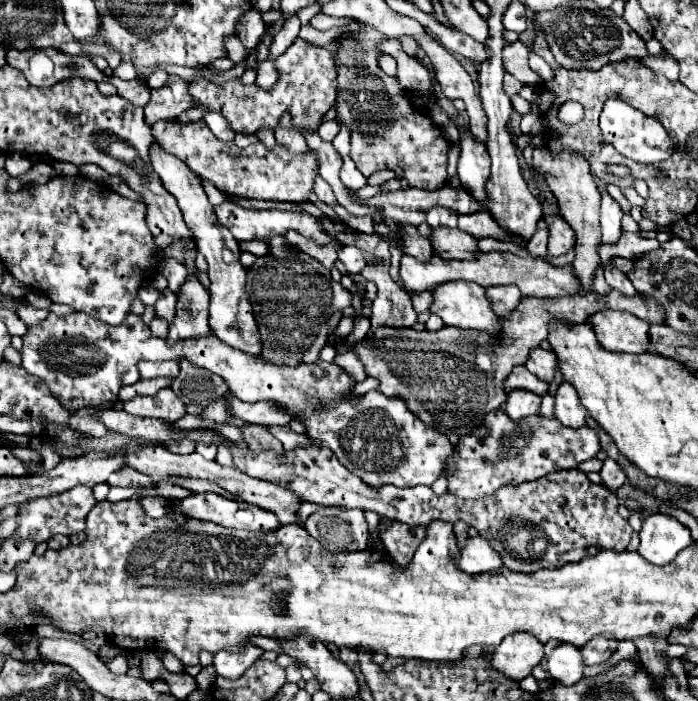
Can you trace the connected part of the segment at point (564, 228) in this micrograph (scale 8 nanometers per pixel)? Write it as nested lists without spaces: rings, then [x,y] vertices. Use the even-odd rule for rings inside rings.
[[[544,214],[542,216],[548,224],[548,254],[562,256],[576,244],[574,230],[568,226],[568,222],[560,214]]]

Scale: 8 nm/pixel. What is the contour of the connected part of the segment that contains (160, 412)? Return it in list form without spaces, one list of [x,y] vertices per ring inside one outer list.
[[[170,386],[162,388],[156,396],[134,398],[124,402],[124,410],[134,416],[152,416],[164,420],[180,420],[182,416],[186,416],[186,404],[174,394]]]

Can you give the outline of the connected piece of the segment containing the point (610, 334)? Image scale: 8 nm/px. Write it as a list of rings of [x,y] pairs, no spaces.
[[[600,310],[588,318],[600,344],[610,352],[648,352],[650,324],[624,310]]]

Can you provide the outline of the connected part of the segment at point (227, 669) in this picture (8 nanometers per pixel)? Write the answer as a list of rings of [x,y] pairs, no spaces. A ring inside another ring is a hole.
[[[246,644],[244,650],[240,652],[228,652],[228,650],[220,650],[216,656],[214,656],[214,668],[220,676],[224,678],[240,678],[242,672],[260,658],[264,650],[254,646],[254,644]]]

